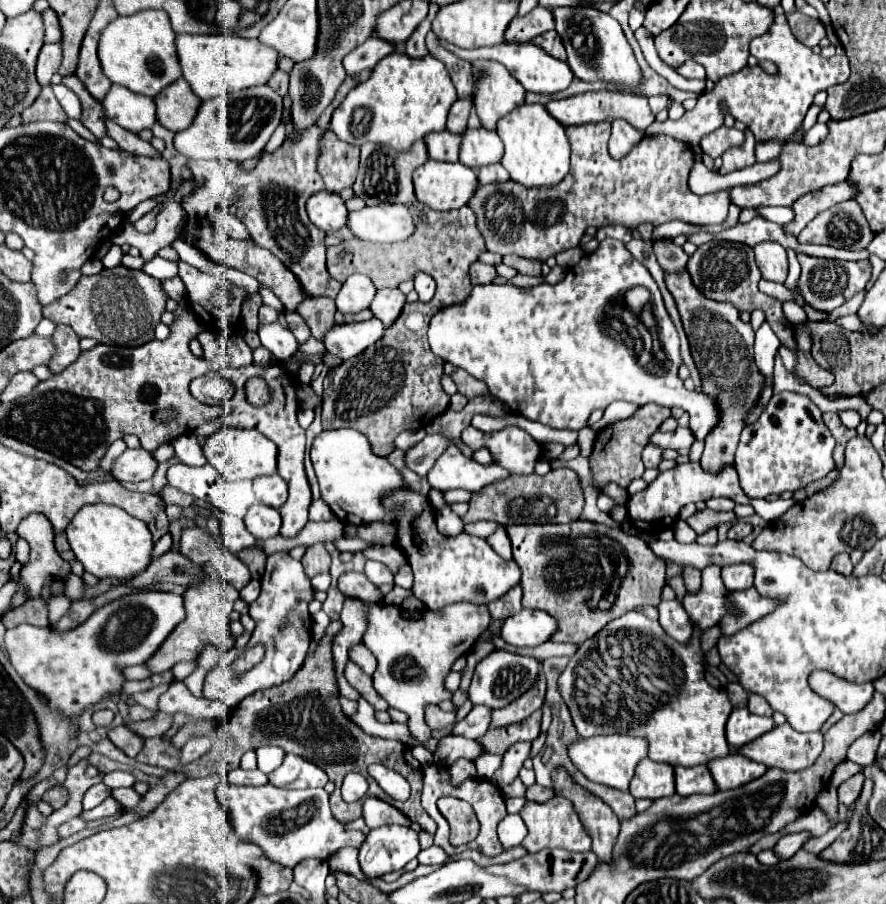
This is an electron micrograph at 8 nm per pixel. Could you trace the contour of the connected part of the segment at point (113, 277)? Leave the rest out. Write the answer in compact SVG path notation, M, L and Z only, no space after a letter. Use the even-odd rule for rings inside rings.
M119 265L91 277L83 275L69 295L43 307L43 317L55 325L69 325L79 337L93 337L105 345L139 347L153 341L153 329L161 321L165 301L167 295L157 279Z

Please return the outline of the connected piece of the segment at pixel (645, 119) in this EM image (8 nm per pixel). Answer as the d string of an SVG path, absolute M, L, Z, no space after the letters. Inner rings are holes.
M589 91L589 93L581 93L581 95L573 95L567 99L557 99L557 101L549 101L545 105L545 109L565 127L569 125L581 125L581 123L599 123L599 121L613 121L613 119L627 119L633 127L645 131L653 121L655 115L651 113L647 99L639 97L639 95L629 95L629 93L617 93L617 91Z

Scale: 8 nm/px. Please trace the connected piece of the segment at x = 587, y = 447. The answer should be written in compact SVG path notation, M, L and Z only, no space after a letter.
M585 427L583 431L579 431L579 449L581 449L581 455L583 457L589 457L591 455L593 441L595 441L595 431L593 429Z

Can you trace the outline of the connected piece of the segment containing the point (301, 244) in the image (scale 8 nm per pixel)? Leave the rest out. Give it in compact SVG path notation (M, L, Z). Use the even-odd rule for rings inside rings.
M291 117L286 121L285 125L285 143L273 151L273 153L261 153L257 165L251 171L245 171L239 163L231 163L231 171L229 171L229 191L223 195L223 201L219 203L219 209L225 213L235 215L251 233L253 241L265 249L269 249L277 259L281 259L285 263L287 269L293 271L293 275L297 275L297 281L301 283L301 289L307 295L327 295L331 299L335 299L337 291L341 289L341 283L333 281L325 269L325 245L323 245L323 237L325 233L321 233L307 217L305 211L305 201L317 193L323 191L323 179L317 173L315 165L317 165L317 155L319 155L319 139L321 139L323 129L319 127L309 127L309 129L295 129L292 125Z

